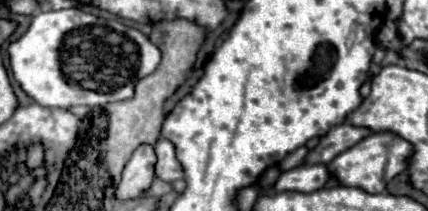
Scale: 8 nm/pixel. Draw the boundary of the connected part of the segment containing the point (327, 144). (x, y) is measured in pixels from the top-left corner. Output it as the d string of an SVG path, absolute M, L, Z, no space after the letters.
M342 123L332 127L318 143L316 149L312 149L306 157L308 163L330 163L334 157L356 145L360 139L368 137L372 131L368 127L354 127L350 123Z

